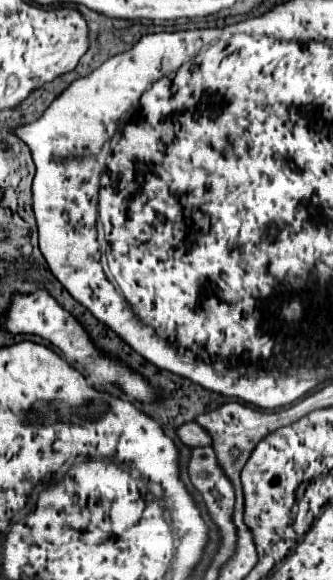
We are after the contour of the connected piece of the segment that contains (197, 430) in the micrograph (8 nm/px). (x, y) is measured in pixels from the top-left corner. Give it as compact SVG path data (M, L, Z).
M195 421L185 423L181 429L177 429L179 439L189 445L189 447L199 447L199 445L211 445L211 435Z

